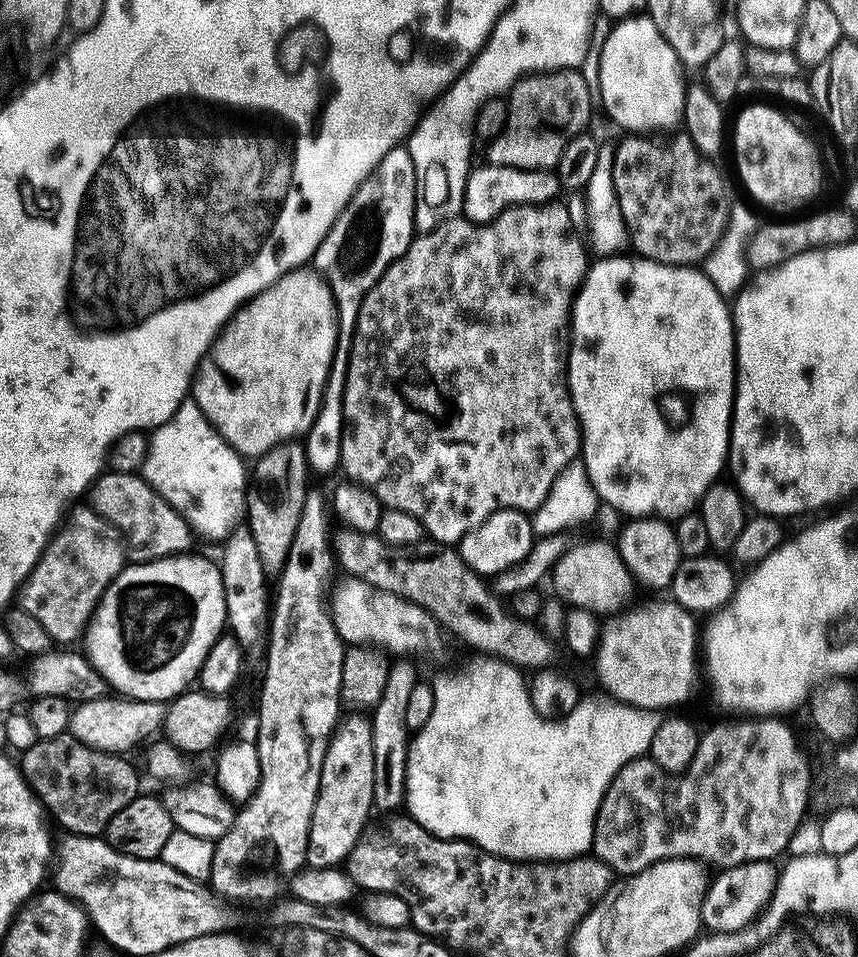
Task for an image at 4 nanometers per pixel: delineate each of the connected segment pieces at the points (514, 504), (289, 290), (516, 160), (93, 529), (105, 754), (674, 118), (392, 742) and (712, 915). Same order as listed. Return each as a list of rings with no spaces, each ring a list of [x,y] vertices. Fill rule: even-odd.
[[[549,202],[547,204],[517,204],[515,208],[508,208],[504,212],[499,212],[494,219],[487,224],[475,224],[473,220],[467,218],[453,218],[444,220],[437,228],[431,228],[428,232],[420,232],[413,235],[410,246],[401,256],[392,263],[378,278],[378,282],[370,289],[358,310],[356,319],[355,335],[364,340],[372,348],[376,348],[376,356],[359,356],[355,350],[349,351],[348,363],[346,365],[346,375],[344,377],[344,430],[342,432],[342,442],[340,443],[340,468],[345,472],[347,479],[351,483],[359,485],[363,489],[371,490],[380,499],[384,508],[402,510],[414,518],[424,527],[425,533],[435,543],[441,546],[459,545],[460,539],[470,530],[474,530],[490,514],[501,512],[504,508],[513,508],[516,512],[531,514],[535,512],[538,505],[550,494],[550,486],[554,486],[554,478],[562,474],[566,465],[581,455],[582,445],[580,443],[580,420],[576,416],[576,411],[572,405],[572,396],[568,393],[568,369],[566,367],[566,333],[570,328],[570,313],[574,303],[574,297],[584,280],[584,274],[590,267],[590,259],[584,253],[584,244],[580,241],[578,233],[572,229],[572,216],[568,213],[568,208],[561,202]]]
[[[308,266],[298,267],[240,305],[221,328],[196,369],[195,402],[221,438],[241,457],[259,458],[276,444],[291,441],[299,437],[296,436],[299,432],[301,435],[311,428],[324,401],[324,387],[328,373],[334,368],[332,359],[337,347],[336,302],[332,290],[319,272]]]
[[[558,68],[554,72],[525,74],[507,93],[508,117],[506,126],[487,145],[488,164],[507,168],[555,169],[562,158],[562,150],[592,120],[594,88],[588,85],[583,71]]]
[[[91,506],[74,512],[48,541],[18,593],[19,607],[24,608],[26,614],[38,618],[38,622],[42,622],[42,630],[46,630],[52,641],[60,646],[75,645],[72,643],[83,637],[88,621],[100,605],[102,594],[126,567],[126,541],[119,530]]]
[[[69,734],[54,738],[36,738],[31,742],[33,744],[18,759],[18,767],[28,787],[44,805],[47,815],[53,821],[56,819],[64,827],[65,833],[73,836],[100,836],[107,833],[110,818],[114,818],[114,814],[118,814],[122,806],[130,806],[130,802],[141,795],[140,776],[136,773],[135,766],[130,761],[123,760],[124,756],[115,751],[92,748]]]
[[[633,14],[611,26],[612,33],[605,38],[604,49],[600,52],[600,88],[598,84],[598,100],[599,103],[600,100],[604,103],[609,118],[628,128],[624,130],[632,134],[660,130],[666,124],[679,123],[684,114],[685,73],[682,71],[680,59],[676,57],[656,23],[647,14]]]
[[[393,663],[386,678],[386,690],[382,690],[382,698],[378,698],[376,707],[371,709],[372,745],[374,746],[374,798],[373,809],[377,813],[395,813],[396,807],[405,803],[404,787],[406,786],[406,770],[408,769],[408,746],[410,733],[406,726],[406,705],[410,699],[410,690],[418,683],[418,676],[408,672],[404,664]]]
[[[749,860],[747,864],[736,864],[723,869],[720,877],[707,885],[701,897],[700,919],[709,933],[736,932],[756,920],[765,909],[774,887],[774,877],[778,868],[772,860]]]

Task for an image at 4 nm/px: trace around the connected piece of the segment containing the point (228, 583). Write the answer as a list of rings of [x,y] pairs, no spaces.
[[[247,530],[233,531],[223,543],[222,562],[219,561],[220,576],[223,578],[224,601],[227,610],[227,627],[240,647],[251,650],[264,638],[270,610],[270,594],[266,592],[266,573],[258,558],[257,543]]]

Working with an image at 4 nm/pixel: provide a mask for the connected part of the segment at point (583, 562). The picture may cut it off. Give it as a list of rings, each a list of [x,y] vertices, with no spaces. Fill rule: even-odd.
[[[591,538],[586,544],[575,543],[550,573],[555,595],[572,608],[584,608],[604,618],[616,614],[632,596],[634,577],[622,562],[620,549],[604,538]]]

